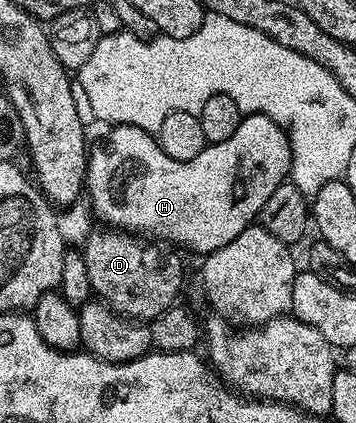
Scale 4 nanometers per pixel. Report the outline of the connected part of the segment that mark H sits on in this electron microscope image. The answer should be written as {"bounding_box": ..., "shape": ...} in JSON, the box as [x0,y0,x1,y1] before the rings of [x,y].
{"bounding_box":[84,115,290,254],"shape":[[[243,115],[232,138],[206,144],[190,160],[168,158],[157,139],[143,128],[131,124],[115,124],[109,131],[95,148],[93,145],[89,149],[86,158],[84,192],[90,195],[88,208],[93,219],[103,220],[106,223],[103,225],[126,234],[143,232],[146,235],[143,237],[179,249],[191,248],[194,252],[209,254],[220,250],[220,246],[228,246],[228,242],[232,242],[236,234],[251,227],[261,217],[264,202],[268,202],[272,190],[287,183],[290,175],[290,139],[286,137],[285,130],[267,116]]]}

